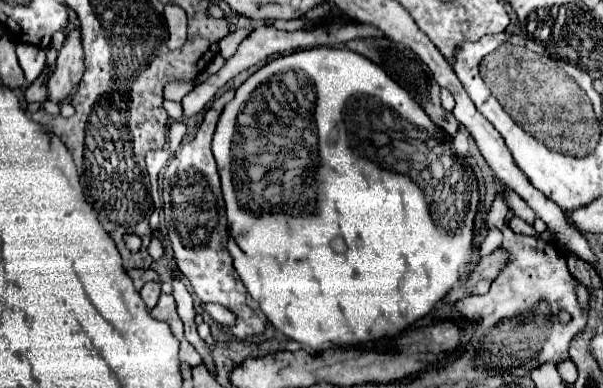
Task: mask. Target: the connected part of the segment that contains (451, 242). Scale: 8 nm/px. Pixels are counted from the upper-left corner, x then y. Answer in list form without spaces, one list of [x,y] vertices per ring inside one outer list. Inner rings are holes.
[[[347,47],[303,49],[299,53],[273,59],[265,67],[261,67],[257,73],[253,73],[235,91],[235,97],[225,105],[221,113],[217,131],[213,135],[213,155],[221,175],[229,235],[233,237],[237,247],[247,255],[247,261],[255,259],[255,261],[249,261],[249,269],[239,271],[243,285],[247,287],[249,295],[259,303],[259,309],[267,315],[273,327],[281,331],[283,335],[301,343],[315,357],[321,353],[321,347],[325,345],[359,347],[371,341],[395,339],[407,327],[411,327],[413,323],[423,319],[427,313],[431,313],[435,305],[449,293],[449,289],[453,289],[461,281],[461,273],[471,263],[473,225],[475,225],[475,215],[479,209],[479,187],[477,187],[477,179],[473,177],[471,165],[467,163],[465,157],[455,153],[451,135],[439,131],[439,127],[429,119],[429,115],[419,107],[419,103],[415,103],[409,91],[405,91],[397,81],[393,81],[379,65],[375,65],[373,61],[369,61],[367,57],[355,51],[349,51]],[[439,181],[441,181],[441,193],[429,195],[429,189],[439,191],[439,187],[435,185]],[[335,237],[341,237],[345,241],[347,245],[345,253],[333,251],[331,241]]]

